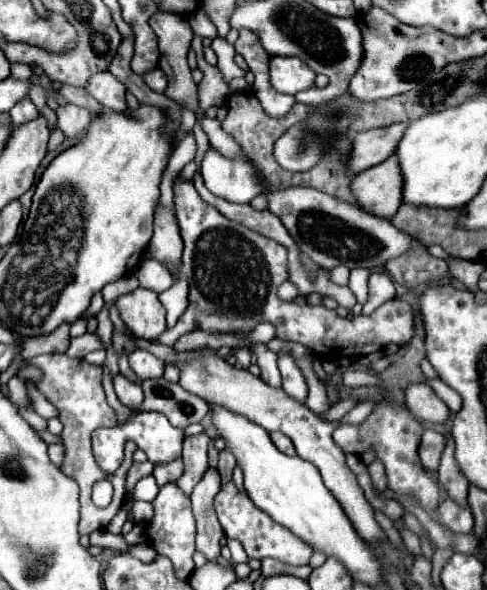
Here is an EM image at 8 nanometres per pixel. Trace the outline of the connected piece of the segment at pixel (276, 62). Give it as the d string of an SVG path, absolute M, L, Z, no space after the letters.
M294 56L270 58L270 84L282 94L298 94L314 86L314 70Z

